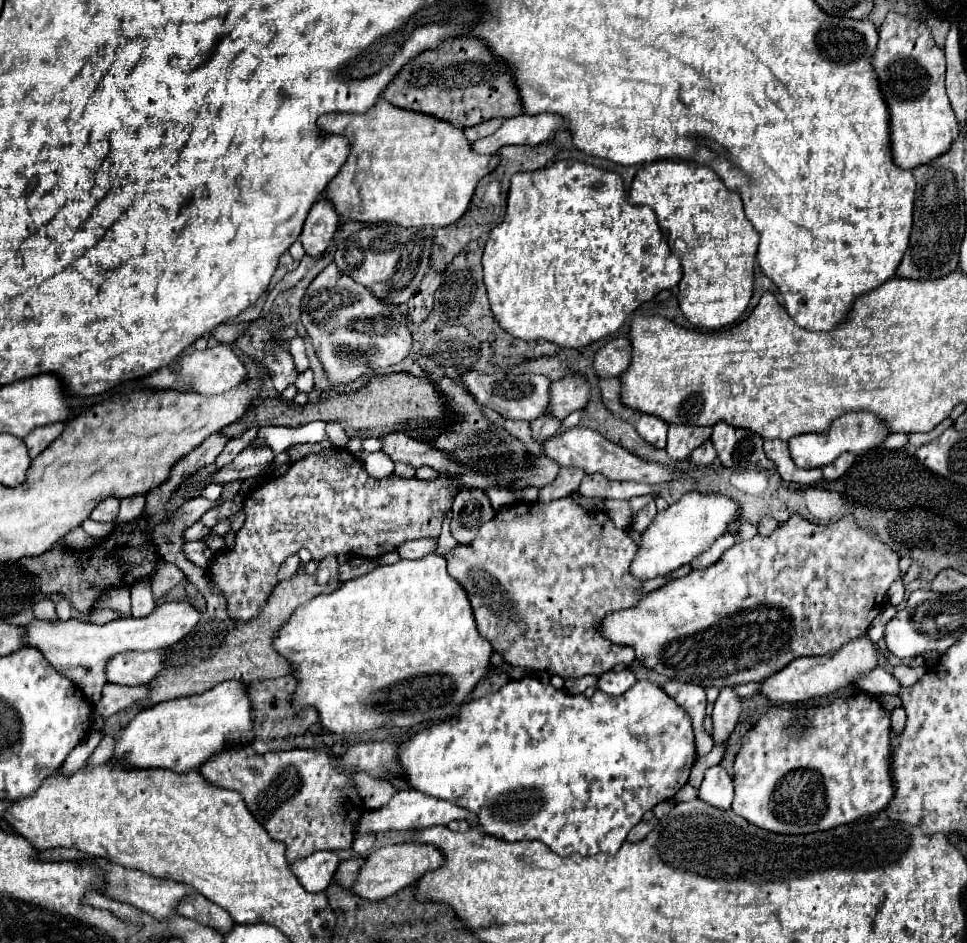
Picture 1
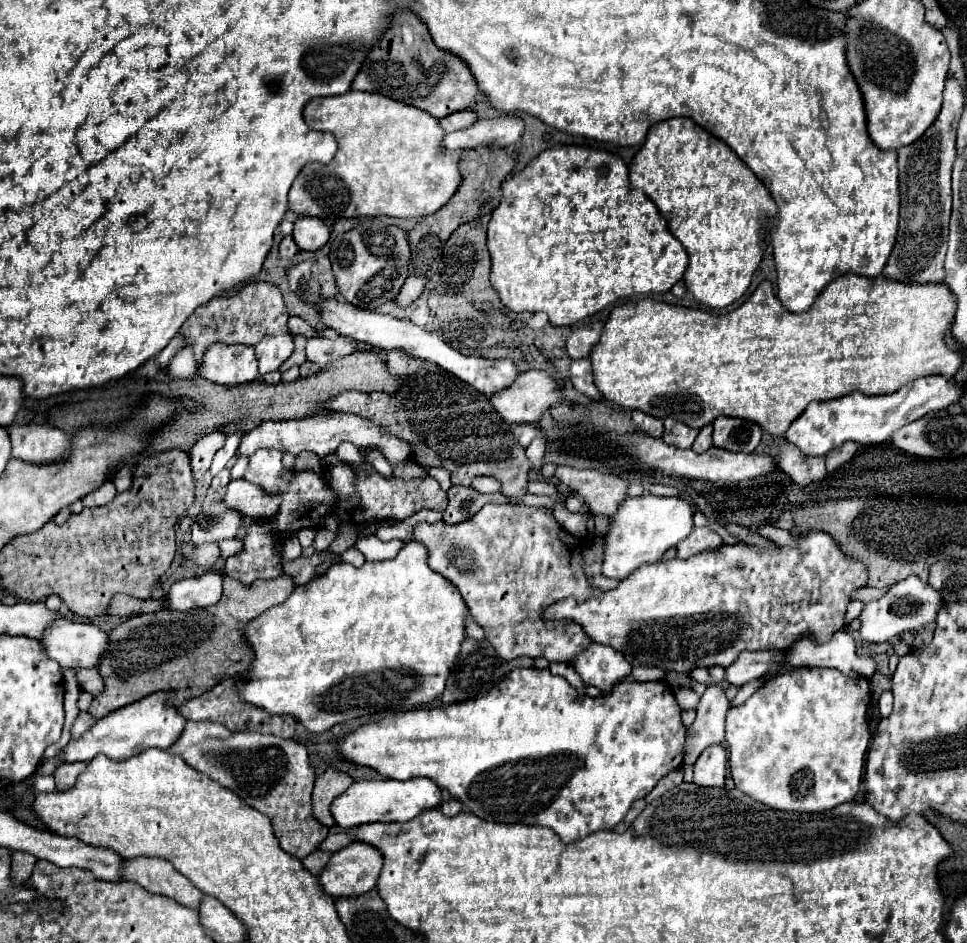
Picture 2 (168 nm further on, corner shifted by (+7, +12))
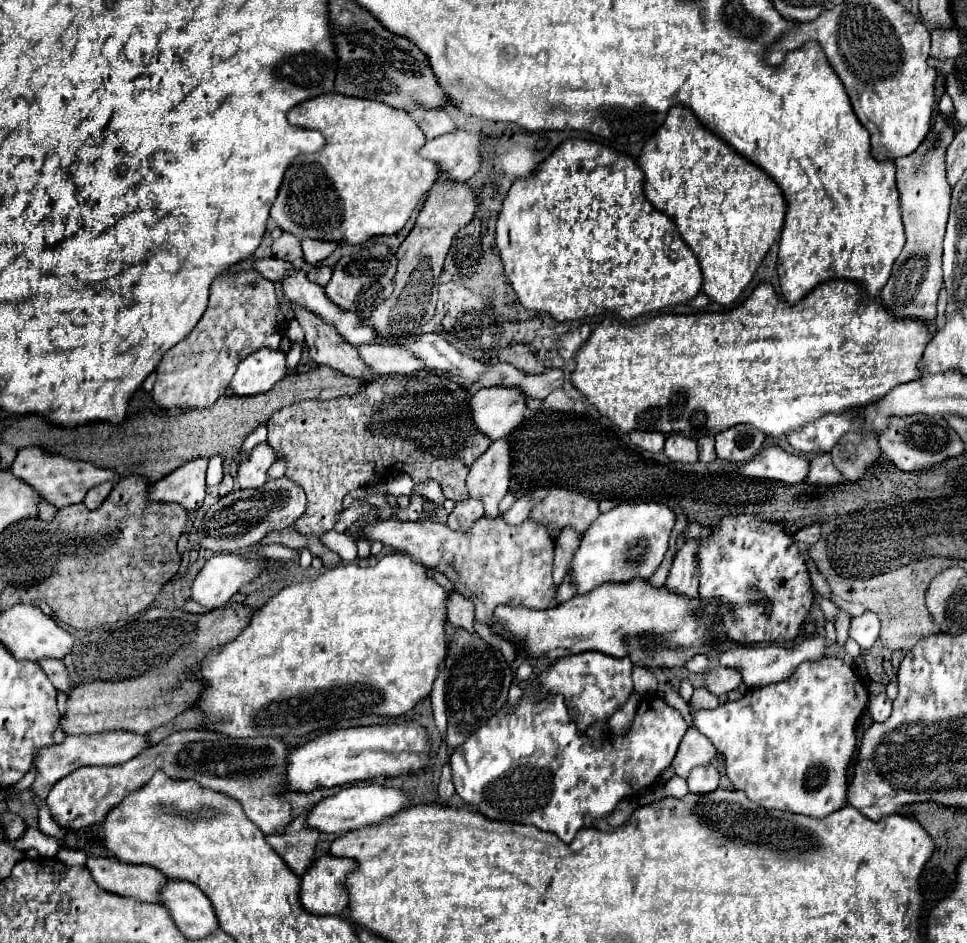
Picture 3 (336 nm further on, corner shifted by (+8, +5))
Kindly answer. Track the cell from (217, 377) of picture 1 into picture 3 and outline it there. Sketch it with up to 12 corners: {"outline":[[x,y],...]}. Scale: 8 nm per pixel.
{"outline":[[287,354],[247,356],[231,388],[237,396],[271,390],[287,376]]}

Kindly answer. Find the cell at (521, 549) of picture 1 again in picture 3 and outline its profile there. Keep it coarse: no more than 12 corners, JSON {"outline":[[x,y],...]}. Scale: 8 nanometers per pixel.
{"outline":[[375,518],[355,540],[443,572],[493,626],[501,604],[553,608],[541,524]]}

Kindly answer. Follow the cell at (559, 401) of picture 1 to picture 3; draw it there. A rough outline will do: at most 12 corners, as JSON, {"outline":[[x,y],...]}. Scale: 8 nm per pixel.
{"outline":[[517,388],[469,394],[473,424],[491,440],[511,434],[527,414]]}

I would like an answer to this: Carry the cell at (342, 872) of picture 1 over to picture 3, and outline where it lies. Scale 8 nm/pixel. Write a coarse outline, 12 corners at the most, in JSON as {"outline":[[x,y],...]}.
{"outline":[[305,814],[265,838],[297,876],[313,862],[320,834]]}

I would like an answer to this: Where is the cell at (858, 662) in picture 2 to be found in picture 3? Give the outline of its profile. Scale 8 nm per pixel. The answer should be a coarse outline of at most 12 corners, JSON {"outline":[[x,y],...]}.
{"outline":[[825,638],[791,648],[729,648],[719,664],[747,688],[785,680],[797,664],[825,656]]}

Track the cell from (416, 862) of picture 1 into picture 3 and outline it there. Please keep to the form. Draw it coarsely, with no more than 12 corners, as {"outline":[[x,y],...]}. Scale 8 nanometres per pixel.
{"outline":[[319,856],[301,876],[311,914],[343,914],[345,878],[357,864]]}

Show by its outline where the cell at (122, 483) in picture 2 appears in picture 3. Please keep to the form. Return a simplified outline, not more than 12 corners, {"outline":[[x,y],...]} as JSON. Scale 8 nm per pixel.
{"outline":[[23,448],[11,472],[65,508],[117,474]]}

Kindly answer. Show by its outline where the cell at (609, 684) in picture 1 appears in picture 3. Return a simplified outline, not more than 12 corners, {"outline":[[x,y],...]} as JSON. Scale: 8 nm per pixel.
{"outline":[[581,652],[535,680],[585,734],[633,694],[631,658]]}

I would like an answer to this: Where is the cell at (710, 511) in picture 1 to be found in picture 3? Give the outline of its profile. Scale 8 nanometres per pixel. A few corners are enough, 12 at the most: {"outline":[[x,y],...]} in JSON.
{"outline":[[617,504],[583,532],[577,594],[653,576],[673,510]]}

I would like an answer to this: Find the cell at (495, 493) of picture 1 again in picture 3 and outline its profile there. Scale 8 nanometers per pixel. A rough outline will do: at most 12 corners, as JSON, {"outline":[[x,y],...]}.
{"outline":[[507,440],[493,442],[467,476],[469,496],[499,516],[509,490]]}

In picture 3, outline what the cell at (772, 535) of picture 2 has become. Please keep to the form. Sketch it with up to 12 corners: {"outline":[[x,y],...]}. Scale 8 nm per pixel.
{"outline":[[843,610],[835,618],[837,642],[843,648],[847,642],[849,618]]}

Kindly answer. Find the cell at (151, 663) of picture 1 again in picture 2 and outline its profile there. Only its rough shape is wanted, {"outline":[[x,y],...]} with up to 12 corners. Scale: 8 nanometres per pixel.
{"outline":[[68,619],[42,645],[60,667],[98,667],[110,633]]}

